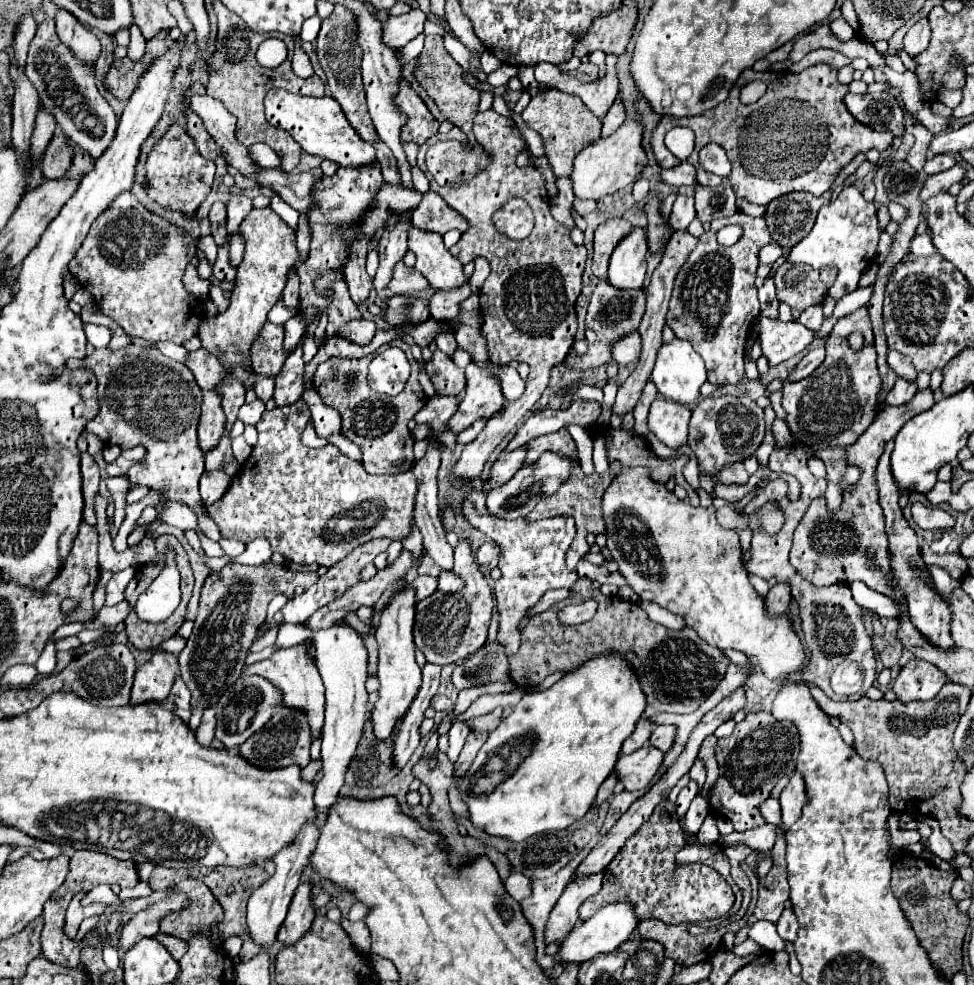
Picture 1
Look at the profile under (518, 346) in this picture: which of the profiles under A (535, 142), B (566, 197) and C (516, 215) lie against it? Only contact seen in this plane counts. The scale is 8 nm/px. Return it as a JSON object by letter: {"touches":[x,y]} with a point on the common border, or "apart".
{"A":{"touches":[519,131]},"B":{"touches":[555,218]},"C":{"touches":[506,234]}}

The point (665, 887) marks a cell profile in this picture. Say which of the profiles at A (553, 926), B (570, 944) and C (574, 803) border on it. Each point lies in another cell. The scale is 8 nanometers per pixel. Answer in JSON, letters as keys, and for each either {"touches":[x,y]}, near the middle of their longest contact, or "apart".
{"A":{"touches":[593,895]},"B":{"touches":[617,902]},"C":"apart"}

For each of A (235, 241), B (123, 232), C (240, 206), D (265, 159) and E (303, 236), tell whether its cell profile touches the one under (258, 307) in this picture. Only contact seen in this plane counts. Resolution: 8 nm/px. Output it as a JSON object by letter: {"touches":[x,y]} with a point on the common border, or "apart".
{"A":{"touches":[244,247]},"B":{"touches":[198,326]},"C":{"touches":[244,218]},"D":"apart","E":{"touches":[296,247]}}

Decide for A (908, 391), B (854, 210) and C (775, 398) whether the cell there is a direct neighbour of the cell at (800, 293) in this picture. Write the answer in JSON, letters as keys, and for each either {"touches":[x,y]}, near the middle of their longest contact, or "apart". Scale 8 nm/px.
{"A":"apart","B":{"touches":[818,267]},"C":"apart"}

